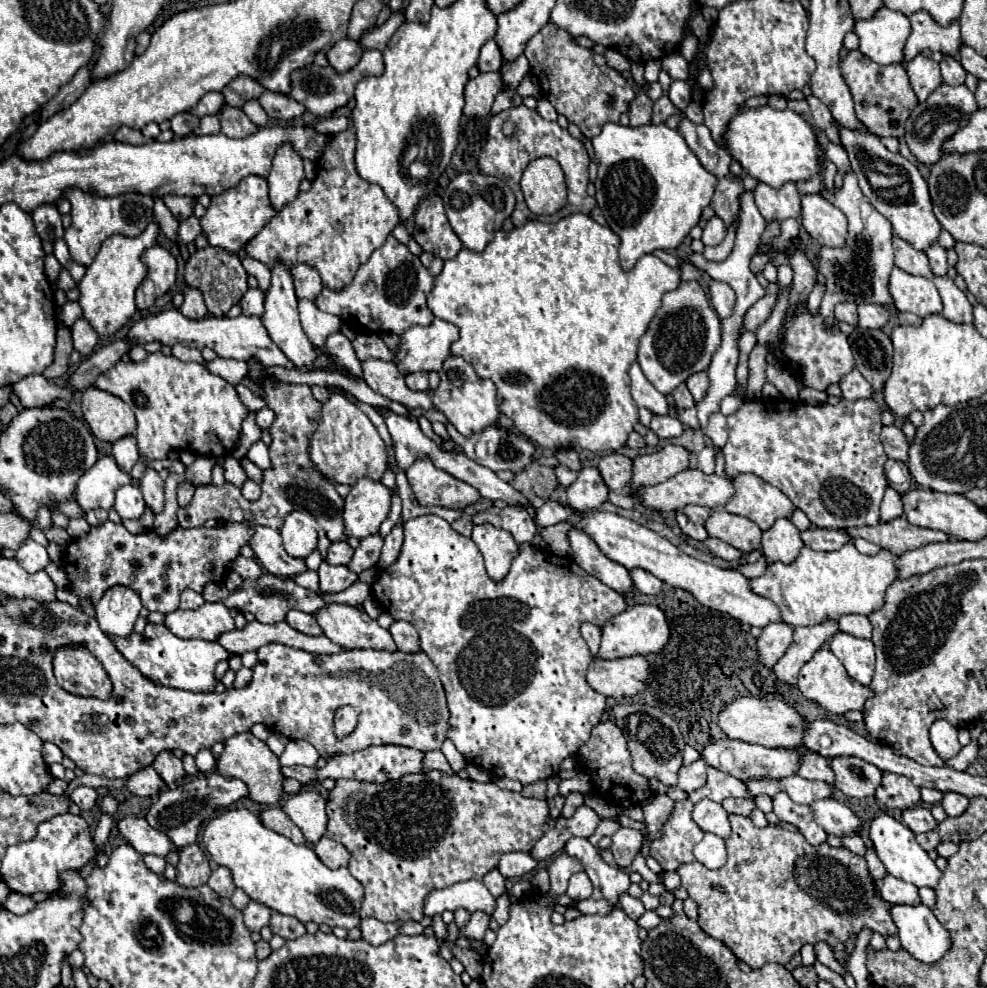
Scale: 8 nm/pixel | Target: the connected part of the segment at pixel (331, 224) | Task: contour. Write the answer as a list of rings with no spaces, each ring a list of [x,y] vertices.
[[[350,128],[334,134],[316,160],[316,178],[312,188],[300,192],[294,202],[278,210],[278,214],[244,246],[244,254],[260,260],[268,268],[276,262],[282,262],[286,268],[308,264],[316,268],[326,288],[346,288],[356,270],[400,224],[400,216],[384,192],[380,192],[376,184],[368,184],[356,176],[356,166],[352,164],[354,148],[356,136]]]

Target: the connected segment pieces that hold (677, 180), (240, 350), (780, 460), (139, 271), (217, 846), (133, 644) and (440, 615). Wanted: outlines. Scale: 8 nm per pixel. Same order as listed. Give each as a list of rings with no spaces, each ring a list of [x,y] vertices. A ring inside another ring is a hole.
[[[604,124],[602,132],[592,138],[592,146],[596,152],[598,164],[598,178],[594,180],[596,186],[596,202],[602,208],[608,226],[622,238],[620,246],[620,266],[630,270],[636,260],[652,250],[674,250],[690,232],[692,226],[698,224],[702,208],[710,204],[716,176],[708,172],[696,154],[688,148],[686,140],[666,124],[646,124],[646,126],[622,126],[622,124]]]
[[[168,310],[168,312],[160,312],[156,316],[148,316],[140,322],[136,322],[130,332],[128,338],[138,340],[140,344],[158,340],[166,346],[172,344],[184,344],[184,346],[192,346],[202,350],[204,346],[212,348],[218,356],[222,358],[234,358],[234,360],[248,360],[250,356],[256,356],[264,366],[284,366],[284,368],[294,368],[294,364],[282,354],[282,350],[270,340],[264,324],[260,318],[256,316],[238,316],[238,318],[216,318],[216,316],[208,316],[202,320],[188,320],[184,318],[178,310]]]
[[[874,398],[868,400],[840,400],[838,404],[800,404],[800,402],[766,402],[766,400],[744,400],[742,408],[728,416],[730,438],[722,448],[726,460],[726,476],[750,472],[760,476],[764,482],[780,488],[800,508],[812,524],[818,528],[846,530],[852,526],[872,526],[880,522],[880,502],[888,480],[884,464],[888,460],[882,450],[882,408]]]
[[[154,222],[136,238],[110,236],[100,246],[100,252],[96,254],[94,262],[86,268],[84,278],[78,282],[78,288],[80,288],[78,304],[82,306],[82,316],[96,330],[100,340],[116,334],[134,316],[134,312],[136,312],[134,292],[136,292],[138,284],[144,280],[144,272],[146,272],[140,256],[146,248],[154,246],[158,230],[160,230],[160,226],[158,226],[158,222]]]
[[[246,808],[226,810],[224,814],[210,820],[204,828],[202,844],[204,844],[204,850],[208,852],[208,856],[216,864],[230,868],[236,888],[242,888],[252,900],[256,900],[280,914],[294,916],[302,924],[316,922],[316,924],[328,924],[330,928],[342,926],[346,930],[360,926],[358,912],[360,912],[360,906],[364,900],[364,886],[348,872],[348,868],[330,870],[328,866],[320,864],[320,858],[312,852],[312,848],[302,846],[302,844],[292,844],[286,836],[280,836],[280,834],[268,830],[260,822],[260,818],[256,814],[252,814],[250,810],[246,810]]]
[[[148,622],[142,634],[128,634],[124,638],[110,638],[118,652],[148,680],[190,692],[212,692],[216,686],[214,670],[216,664],[233,656],[216,641],[182,639],[174,636],[164,624]]]
[[[432,514],[418,516],[418,518],[404,522],[402,528],[404,528],[402,552],[400,552],[398,560],[392,566],[388,566],[378,576],[378,580],[372,584],[372,596],[376,598],[380,608],[386,610],[394,620],[410,622],[418,630],[420,642],[422,642],[420,644],[422,652],[426,652],[430,656],[430,660],[434,662],[434,666],[438,668],[440,680],[446,690],[446,700],[448,700],[448,710],[450,710],[448,738],[454,742],[454,746],[466,758],[468,764],[480,766],[496,778],[506,776],[506,778],[518,780],[522,784],[532,784],[532,782],[548,780],[548,778],[556,776],[562,760],[572,756],[582,744],[588,742],[590,730],[600,722],[600,718],[606,710],[606,698],[602,694],[598,694],[596,690],[592,690],[586,682],[586,670],[588,670],[590,662],[594,660],[594,656],[588,650],[588,646],[584,644],[584,638],[580,636],[580,624],[592,622],[596,626],[602,626],[604,620],[608,620],[608,616],[616,616],[616,614],[624,612],[624,608],[628,608],[628,604],[624,602],[624,596],[620,596],[618,592],[614,592],[612,588],[608,588],[606,584],[596,580],[594,576],[588,576],[588,572],[584,572],[572,558],[558,558],[554,554],[550,556],[532,544],[522,544],[520,554],[514,558],[508,576],[500,582],[494,582],[486,574],[478,546],[470,538],[454,532],[446,520],[440,520],[440,516],[432,516]]]

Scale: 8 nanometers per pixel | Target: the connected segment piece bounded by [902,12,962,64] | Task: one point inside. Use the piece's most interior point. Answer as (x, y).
(927, 34)

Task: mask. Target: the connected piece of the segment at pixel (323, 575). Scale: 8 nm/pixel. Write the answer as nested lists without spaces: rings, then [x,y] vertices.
[[[326,560],[320,564],[318,576],[320,576],[318,584],[320,584],[322,594],[342,592],[342,590],[346,590],[348,586],[352,586],[358,580],[358,576],[354,572],[348,572],[346,566],[332,566]]]

